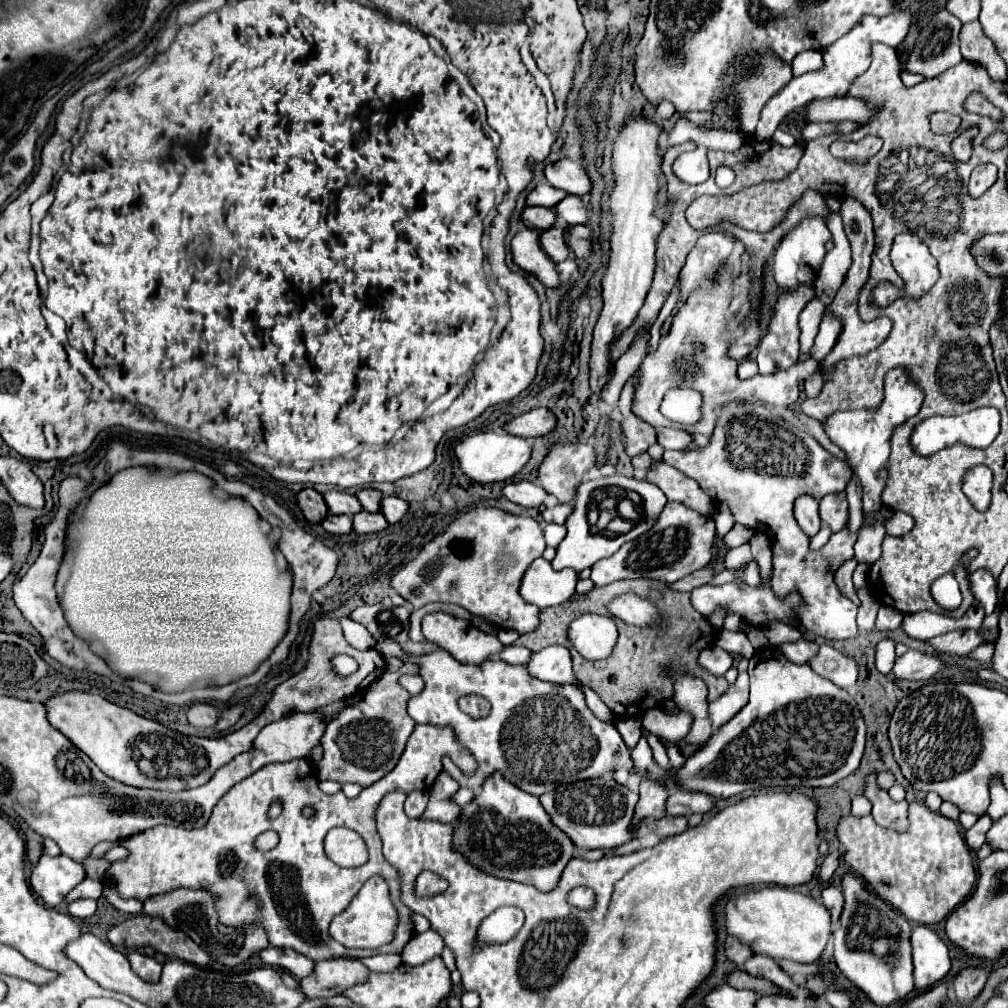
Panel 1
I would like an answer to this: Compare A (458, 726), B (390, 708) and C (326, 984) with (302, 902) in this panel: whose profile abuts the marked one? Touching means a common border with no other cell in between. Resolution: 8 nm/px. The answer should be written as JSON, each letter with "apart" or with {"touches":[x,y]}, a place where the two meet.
{"A":{"touches":[458,745]},"B":{"touches":[396,762]},"C":{"touches":[337,957]}}

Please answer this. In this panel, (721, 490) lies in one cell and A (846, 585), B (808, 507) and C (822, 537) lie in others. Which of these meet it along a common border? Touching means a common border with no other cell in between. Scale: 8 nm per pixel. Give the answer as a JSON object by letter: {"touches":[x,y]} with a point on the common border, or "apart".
{"A":{"touches":[839,587]},"B":{"touches":[795,517]},"C":{"touches":[822,546]}}

